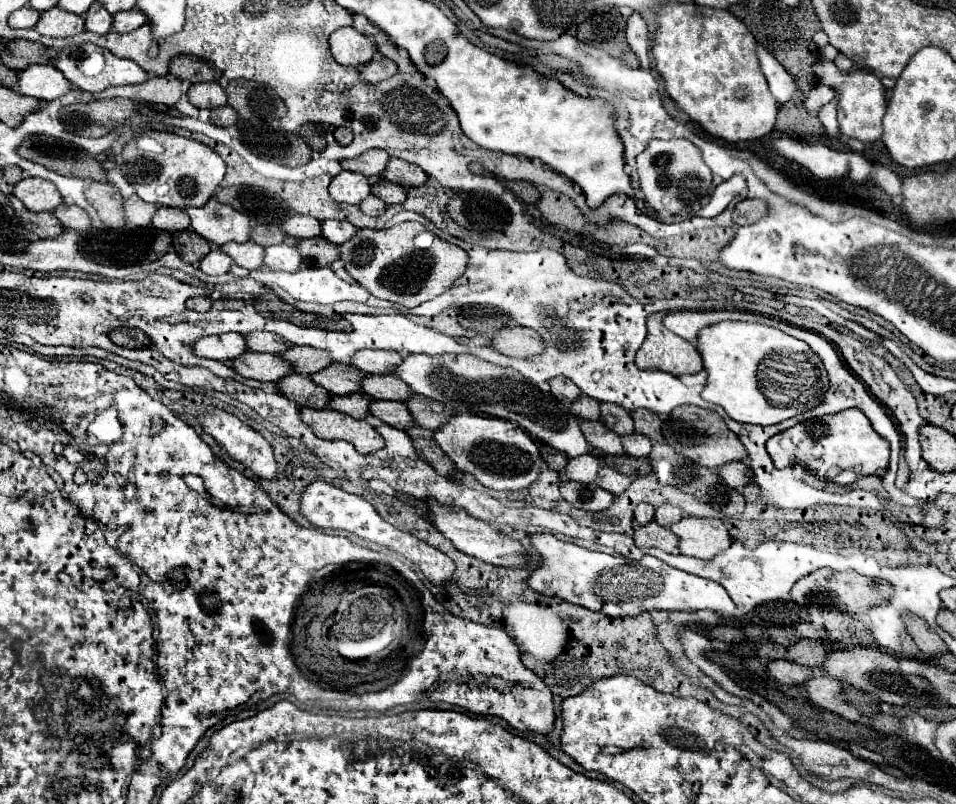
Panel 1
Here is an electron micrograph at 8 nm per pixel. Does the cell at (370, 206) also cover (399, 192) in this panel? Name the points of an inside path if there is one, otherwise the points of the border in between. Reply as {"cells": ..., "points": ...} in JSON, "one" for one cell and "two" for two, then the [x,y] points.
{"cells":"two","points":[[371,193],[374,194],[374,196],[381,198],[388,205]]}

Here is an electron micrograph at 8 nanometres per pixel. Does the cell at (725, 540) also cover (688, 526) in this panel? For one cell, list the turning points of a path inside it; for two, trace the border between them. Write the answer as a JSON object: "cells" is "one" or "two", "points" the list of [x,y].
{"cells":"one","points":[[707,536]]}

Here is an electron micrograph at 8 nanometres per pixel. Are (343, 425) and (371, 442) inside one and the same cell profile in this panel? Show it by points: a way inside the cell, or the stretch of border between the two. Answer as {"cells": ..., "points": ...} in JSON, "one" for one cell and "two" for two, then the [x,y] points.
{"cells":"one","points":[[357,434]]}

